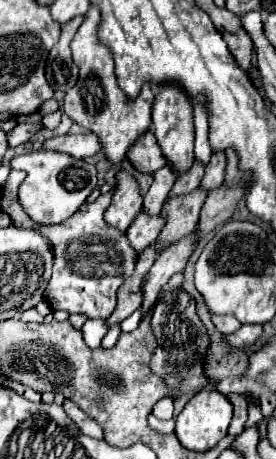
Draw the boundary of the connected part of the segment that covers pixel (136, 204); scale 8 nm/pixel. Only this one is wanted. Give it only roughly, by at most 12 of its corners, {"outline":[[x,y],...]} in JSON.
{"outline":[[116,172],[112,204],[104,218],[128,230],[142,208],[138,180]]}

